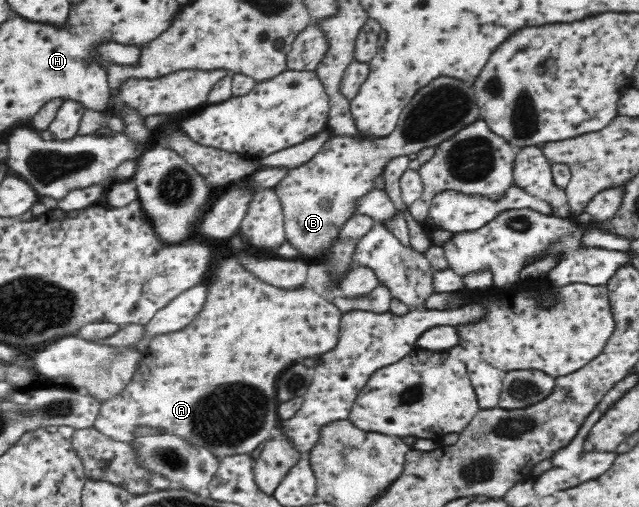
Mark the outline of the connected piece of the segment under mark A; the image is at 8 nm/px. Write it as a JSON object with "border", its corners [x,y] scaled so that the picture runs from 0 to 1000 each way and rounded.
{"border":[[[357,507],[352,513],[343,513],[333,533],[324,536],[324,546],[318,554],[322,562],[319,576],[319,594],[315,611],[304,623],[302,633],[282,655],[264,657],[263,661],[246,663],[236,671],[235,680],[224,696],[225,720],[218,724],[205,744],[202,757],[196,761],[189,777],[178,779],[177,785],[158,793],[155,813],[147,828],[147,844],[158,856],[183,872],[207,874],[213,864],[213,850],[221,846],[238,846],[244,856],[263,856],[279,862],[302,880],[318,880],[324,888],[338,895],[340,903],[362,899],[365,895],[388,895],[396,888],[408,884],[412,874],[427,864],[441,848],[440,828],[435,824],[432,805],[433,791],[432,746],[446,734],[448,726],[480,706],[498,706],[502,698],[521,690],[527,680],[531,643],[534,643],[535,615],[520,596],[509,594],[490,570],[459,566],[448,570],[418,560],[413,552],[402,548],[394,536],[383,533],[371,517],[369,507]]]}

